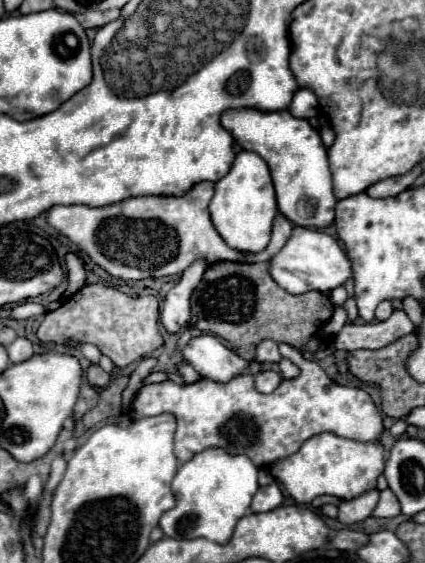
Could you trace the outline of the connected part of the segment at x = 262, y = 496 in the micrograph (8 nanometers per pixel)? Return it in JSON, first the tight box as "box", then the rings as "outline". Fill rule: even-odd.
{"box":[250,483,282,513],"outline":[[[276,483],[268,485],[268,487],[260,487],[252,499],[250,511],[252,513],[262,513],[262,511],[272,511],[276,507],[282,505],[282,491]]]}

